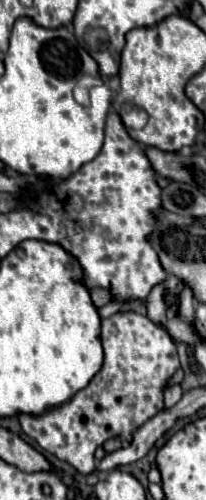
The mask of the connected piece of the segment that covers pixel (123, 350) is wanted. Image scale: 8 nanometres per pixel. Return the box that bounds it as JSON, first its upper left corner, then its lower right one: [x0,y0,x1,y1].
[17,311,179,475]

